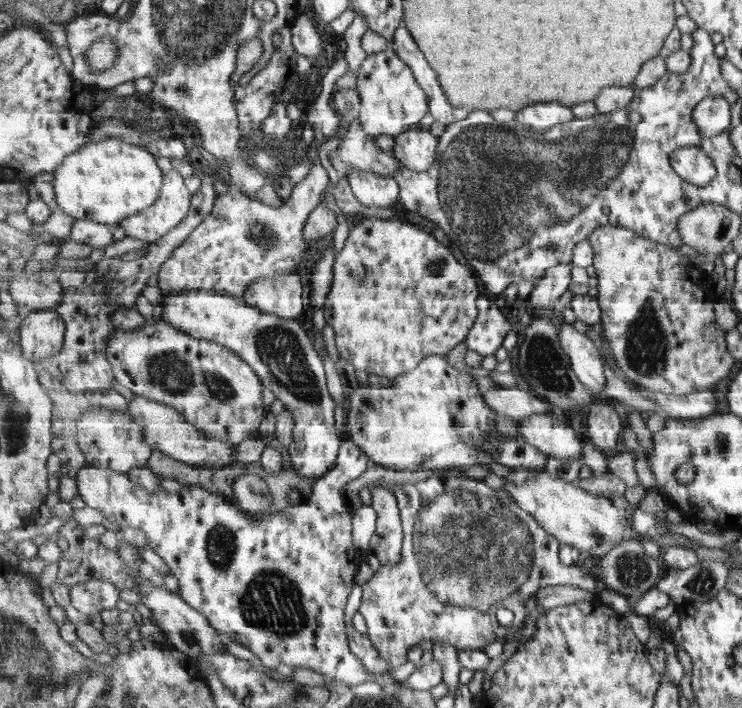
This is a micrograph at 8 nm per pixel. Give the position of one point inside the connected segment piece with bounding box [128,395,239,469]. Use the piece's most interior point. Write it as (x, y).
(167, 430)

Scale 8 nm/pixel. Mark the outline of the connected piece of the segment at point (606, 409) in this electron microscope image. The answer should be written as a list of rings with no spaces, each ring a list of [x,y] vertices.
[[[607,402],[593,403],[587,407],[587,415],[590,441],[607,454],[622,451],[620,434],[625,420],[619,408]]]

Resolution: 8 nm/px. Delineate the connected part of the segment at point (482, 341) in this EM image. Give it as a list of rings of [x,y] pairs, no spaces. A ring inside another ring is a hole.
[[[481,298],[479,300],[479,320],[471,328],[470,335],[467,336],[465,343],[468,349],[474,350],[483,356],[495,355],[498,348],[504,346],[504,340],[511,332],[511,324],[505,318],[497,306]]]

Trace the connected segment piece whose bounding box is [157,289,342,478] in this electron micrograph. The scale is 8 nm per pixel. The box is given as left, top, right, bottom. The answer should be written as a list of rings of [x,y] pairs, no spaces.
[[[211,290],[181,291],[177,295],[163,295],[158,315],[169,322],[173,328],[200,339],[215,341],[238,353],[258,373],[263,385],[271,391],[275,398],[281,400],[286,410],[290,410],[295,419],[294,439],[289,448],[291,464],[296,473],[305,477],[320,478],[327,474],[338,461],[342,447],[342,439],[335,428],[335,401],[328,387],[332,373],[327,360],[322,359],[317,340],[312,340],[299,320],[285,320],[277,314],[265,314],[244,300],[215,293]]]

